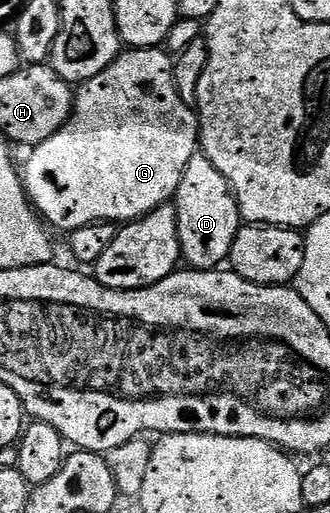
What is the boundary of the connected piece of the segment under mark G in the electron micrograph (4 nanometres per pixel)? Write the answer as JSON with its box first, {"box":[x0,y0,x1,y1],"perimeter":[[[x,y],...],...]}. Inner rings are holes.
{"box":[24,47,199,234],"perimeter":[[[161,47],[126,50],[117,56],[103,72],[96,74],[96,78],[86,81],[77,89],[74,97],[74,108],[70,112],[66,125],[60,130],[56,130],[56,134],[52,134],[52,138],[33,145],[31,152],[34,153],[27,158],[26,168],[24,164],[26,194],[30,197],[31,204],[34,205],[43,221],[51,229],[59,228],[63,234],[72,233],[77,228],[83,228],[89,224],[113,222],[122,226],[131,220],[139,220],[141,216],[147,216],[162,204],[169,204],[173,201],[176,190],[180,186],[180,178],[184,178],[184,166],[188,166],[188,162],[199,151],[199,148],[198,117],[195,109],[191,105],[185,104],[176,90],[174,60],[171,53]]]}

